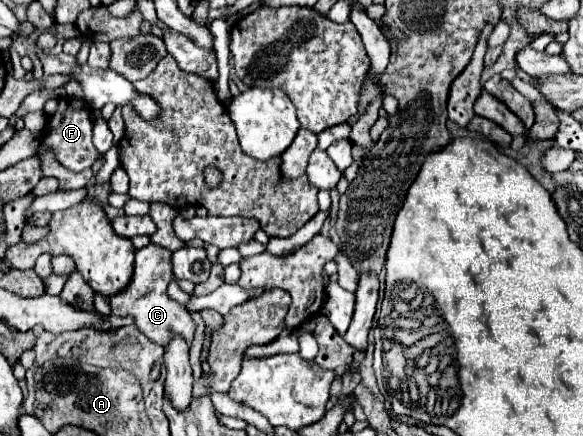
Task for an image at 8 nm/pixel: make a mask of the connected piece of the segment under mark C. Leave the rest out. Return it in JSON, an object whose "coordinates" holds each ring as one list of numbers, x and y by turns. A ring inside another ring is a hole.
{"coordinates":[[148,244,136,250,134,272,128,286,114,296,106,296,106,302,110,304,110,310,114,316,132,316,134,326,142,334,146,334,152,342,158,342,160,346,166,346,166,338,170,338,170,334,182,334,188,342,192,342,192,336,194,336,192,316,166,294,166,286,174,278,172,266,170,266,170,254,172,254,170,250,160,248,156,244]]}

